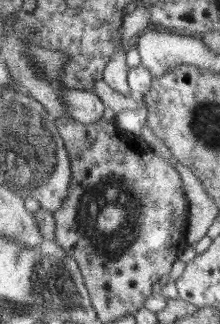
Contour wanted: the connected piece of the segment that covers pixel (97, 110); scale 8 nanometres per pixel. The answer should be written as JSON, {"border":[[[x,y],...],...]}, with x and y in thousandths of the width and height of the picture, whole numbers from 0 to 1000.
{"border":[[[277,275],[277,309],[286,309],[286,321],[309,324],[309,358],[341,367],[345,377],[423,380],[468,358],[477,321],[423,278]]]}

